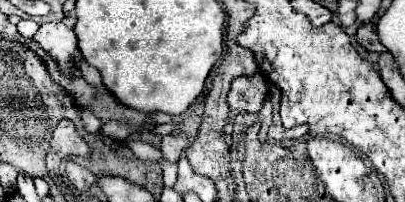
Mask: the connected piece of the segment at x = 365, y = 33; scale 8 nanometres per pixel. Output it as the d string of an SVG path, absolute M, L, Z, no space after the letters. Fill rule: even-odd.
M374 16L370 22L362 24L362 26L358 28L356 40L358 40L360 46L364 46L364 48L370 50L370 52L384 52L386 48L380 44L380 38L378 38L378 34L376 34L376 30L374 30L374 22L376 22L376 20L378 20L378 18Z

